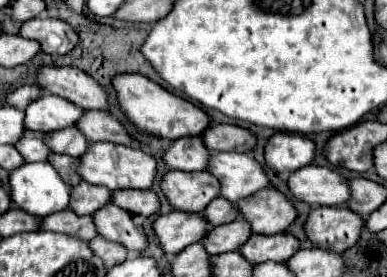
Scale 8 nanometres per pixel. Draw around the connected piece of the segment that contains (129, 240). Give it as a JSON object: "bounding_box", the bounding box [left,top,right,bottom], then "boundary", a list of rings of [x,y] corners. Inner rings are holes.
{"bounding_box":[92,203,148,251],"boundary":[[[110,203],[98,209],[92,217],[96,217],[98,233],[110,241],[122,243],[130,251],[144,251],[148,247],[148,237],[142,227],[134,225],[132,213]]]}

